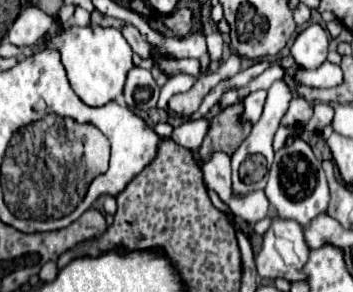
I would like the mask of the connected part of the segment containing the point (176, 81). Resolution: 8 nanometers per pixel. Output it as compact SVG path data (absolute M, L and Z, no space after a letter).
M179 73L179 75L171 77L171 79L169 79L169 81L163 85L163 89L161 89L161 97L159 97L157 107L159 107L159 109L167 109L167 101L171 99L171 95L191 89L191 87L193 87L193 83L195 83L195 81L197 81L201 75L203 75L203 73L199 73L199 75L187 75L187 73Z

